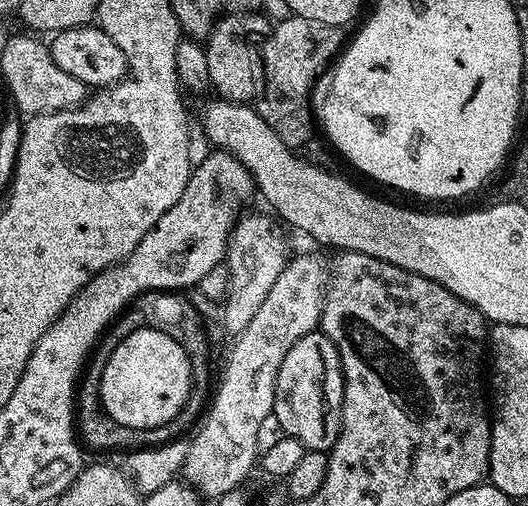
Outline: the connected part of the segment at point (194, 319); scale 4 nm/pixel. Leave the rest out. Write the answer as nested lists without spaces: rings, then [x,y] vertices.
[[[154,289],[151,292],[143,293],[136,304],[141,321],[147,327],[168,334],[170,338],[175,338],[176,342],[180,342],[184,346],[193,374],[193,386],[190,389],[189,398],[176,418],[172,422],[165,423],[164,426],[151,428],[153,432],[158,432],[158,436],[166,436],[170,442],[185,437],[186,432],[191,427],[192,430],[199,423],[207,409],[208,399],[212,392],[212,384],[210,388],[210,342],[208,334],[197,308],[184,296],[187,295],[174,290]]]

